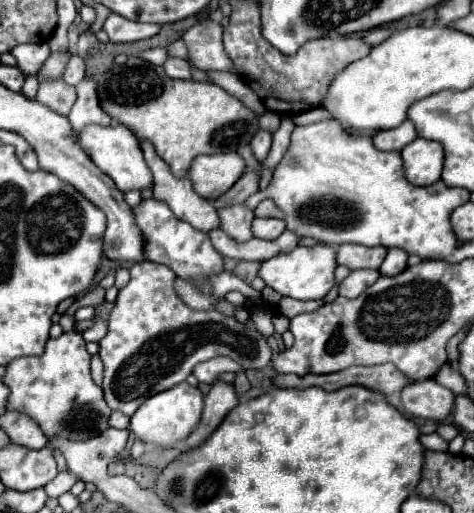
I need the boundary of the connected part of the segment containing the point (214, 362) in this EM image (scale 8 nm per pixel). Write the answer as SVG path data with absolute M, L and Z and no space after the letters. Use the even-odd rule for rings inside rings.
M214 357L214 359L206 361L206 363L200 363L200 365L194 369L194 375L198 377L200 383L212 383L220 373L226 373L226 371L238 373L238 371L244 371L244 367L238 365L234 359Z

